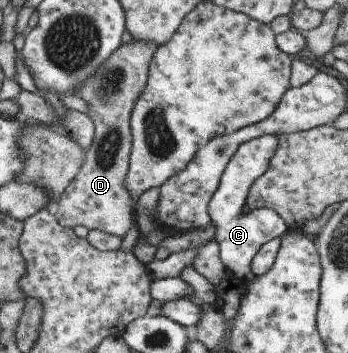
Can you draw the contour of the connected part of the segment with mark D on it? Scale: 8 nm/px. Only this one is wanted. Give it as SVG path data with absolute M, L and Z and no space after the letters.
M133 38L129 42L121 42L120 46L112 54L109 54L102 64L99 64L95 71L74 91L74 95L83 99L89 107L87 115L92 119L94 136L91 145L84 151L84 158L78 172L52 207L52 212L59 225L66 228L83 225L88 230L104 231L122 238L131 226L135 226L135 213L133 213L135 202L132 201L124 186L128 170L128 157L130 156L129 116L135 100L145 87L148 65L157 46L155 42Z

